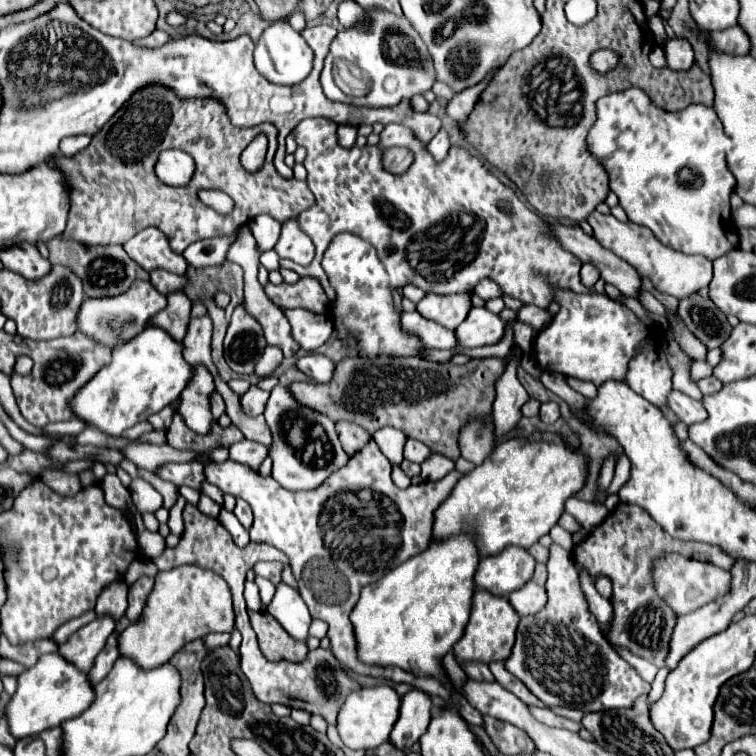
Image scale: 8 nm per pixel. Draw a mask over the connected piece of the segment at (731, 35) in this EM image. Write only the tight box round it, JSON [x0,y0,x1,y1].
[715,26,751,54]

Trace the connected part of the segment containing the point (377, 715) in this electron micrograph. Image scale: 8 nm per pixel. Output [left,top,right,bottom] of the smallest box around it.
[337,684,401,750]

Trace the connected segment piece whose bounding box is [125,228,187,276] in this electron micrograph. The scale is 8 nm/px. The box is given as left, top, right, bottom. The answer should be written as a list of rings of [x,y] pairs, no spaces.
[[[145,228],[125,242],[125,252],[147,272],[167,270],[173,274],[183,274],[187,262],[183,256],[171,252],[167,238],[157,228]]]

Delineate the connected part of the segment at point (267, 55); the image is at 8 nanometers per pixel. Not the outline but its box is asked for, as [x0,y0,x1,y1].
[255,20,313,84]

